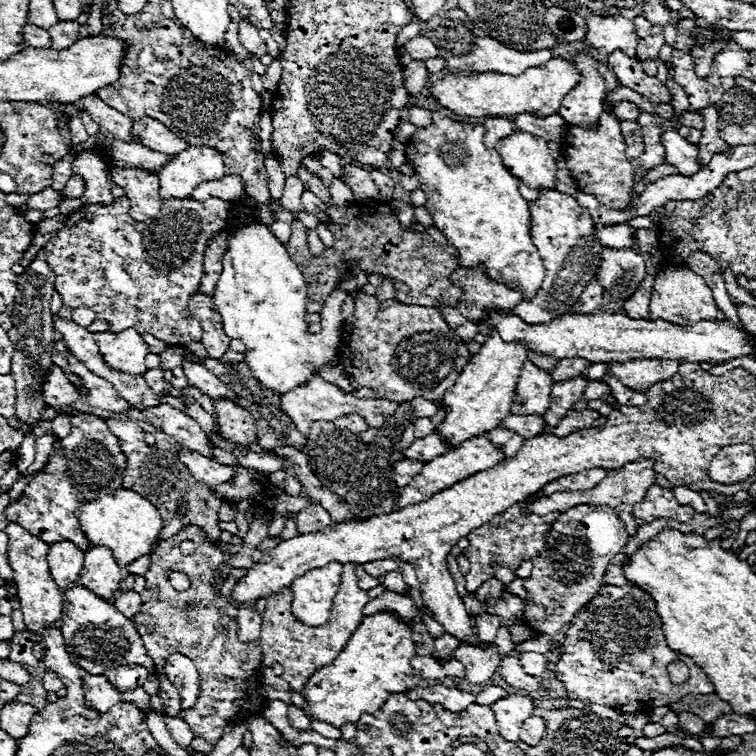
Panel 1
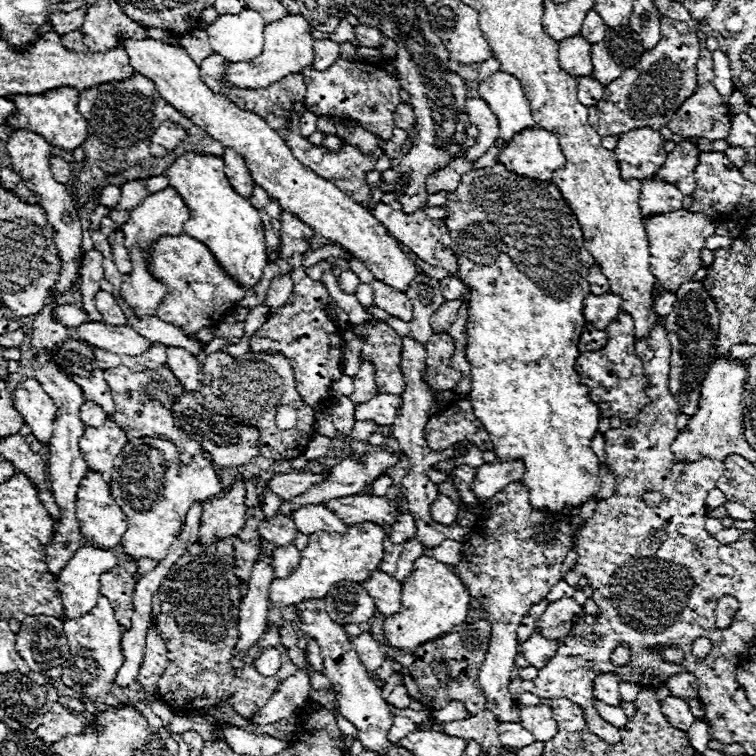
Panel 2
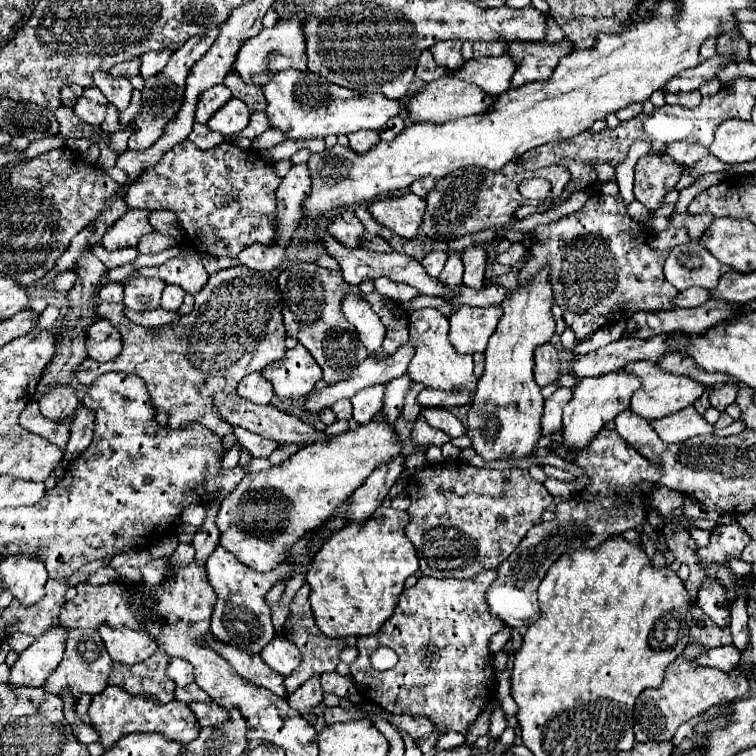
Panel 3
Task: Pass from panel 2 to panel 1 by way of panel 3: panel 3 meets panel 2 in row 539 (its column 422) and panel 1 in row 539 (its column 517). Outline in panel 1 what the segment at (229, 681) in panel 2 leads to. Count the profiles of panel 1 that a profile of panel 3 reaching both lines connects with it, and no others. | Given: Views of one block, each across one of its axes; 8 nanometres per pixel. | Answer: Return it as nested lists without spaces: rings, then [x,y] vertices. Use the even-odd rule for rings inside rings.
[[[194,524],[183,527],[176,536],[168,540],[160,540],[150,554],[150,570],[144,574],[146,588],[140,592],[142,606],[140,612],[132,618],[136,624],[147,654],[154,660],[156,670],[162,670],[164,660],[170,654],[184,654],[188,656],[200,674],[202,694],[198,696],[196,704],[188,710],[182,708],[180,696],[176,688],[168,682],[164,672],[156,672],[160,680],[158,696],[162,698],[164,712],[168,716],[184,716],[188,720],[188,728],[192,728],[194,736],[204,738],[208,744],[216,744],[228,724],[240,722],[240,716],[256,716],[258,710],[266,706],[266,698],[258,692],[260,680],[260,666],[262,666],[262,650],[258,640],[252,644],[244,644],[238,640],[238,606],[224,598],[218,592],[216,574],[222,564],[228,562],[228,554],[210,542],[206,532]],[[192,540],[196,550],[190,556],[180,552],[180,542]],[[168,572],[184,572],[190,576],[192,586],[190,590],[178,592],[170,586]]]

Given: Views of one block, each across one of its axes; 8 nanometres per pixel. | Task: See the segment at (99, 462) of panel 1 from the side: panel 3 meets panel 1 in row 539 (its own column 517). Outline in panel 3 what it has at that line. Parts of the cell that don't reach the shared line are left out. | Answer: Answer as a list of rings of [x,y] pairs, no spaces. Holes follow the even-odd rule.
[[[564,38],[556,44],[548,44],[546,40],[538,42],[508,42],[506,54],[516,62],[516,72],[512,76],[512,88],[518,88],[528,82],[546,80],[554,72],[560,56],[566,56],[574,44]]]

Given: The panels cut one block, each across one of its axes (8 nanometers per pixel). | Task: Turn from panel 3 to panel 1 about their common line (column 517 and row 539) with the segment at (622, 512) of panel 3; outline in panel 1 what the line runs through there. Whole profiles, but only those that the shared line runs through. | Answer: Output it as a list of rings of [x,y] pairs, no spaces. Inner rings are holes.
[[[574,506],[560,514],[548,532],[550,548],[534,558],[532,576],[524,580],[524,588],[532,596],[532,600],[524,604],[528,626],[544,634],[558,634],[560,628],[598,594],[606,566],[622,552],[626,542],[624,522],[610,506]]]

